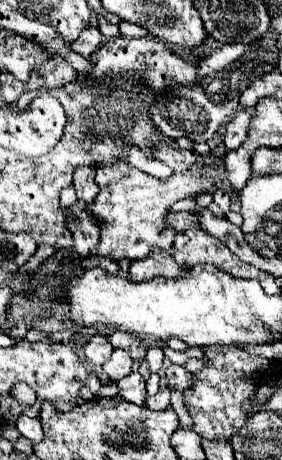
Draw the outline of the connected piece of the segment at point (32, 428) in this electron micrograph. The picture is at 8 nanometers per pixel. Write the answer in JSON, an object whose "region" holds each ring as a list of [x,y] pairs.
{"region":[[[19,416],[17,428],[31,442],[39,442],[39,438],[43,438],[43,429],[38,417],[34,420],[34,418],[28,416]]]}

